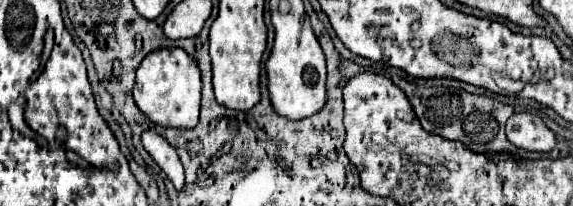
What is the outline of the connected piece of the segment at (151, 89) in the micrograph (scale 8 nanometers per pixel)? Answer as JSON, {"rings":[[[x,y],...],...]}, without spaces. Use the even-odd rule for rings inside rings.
{"rings":[[[159,49],[149,53],[137,69],[133,99],[141,113],[161,127],[191,129],[199,121],[201,73],[197,63],[183,49]]]}

